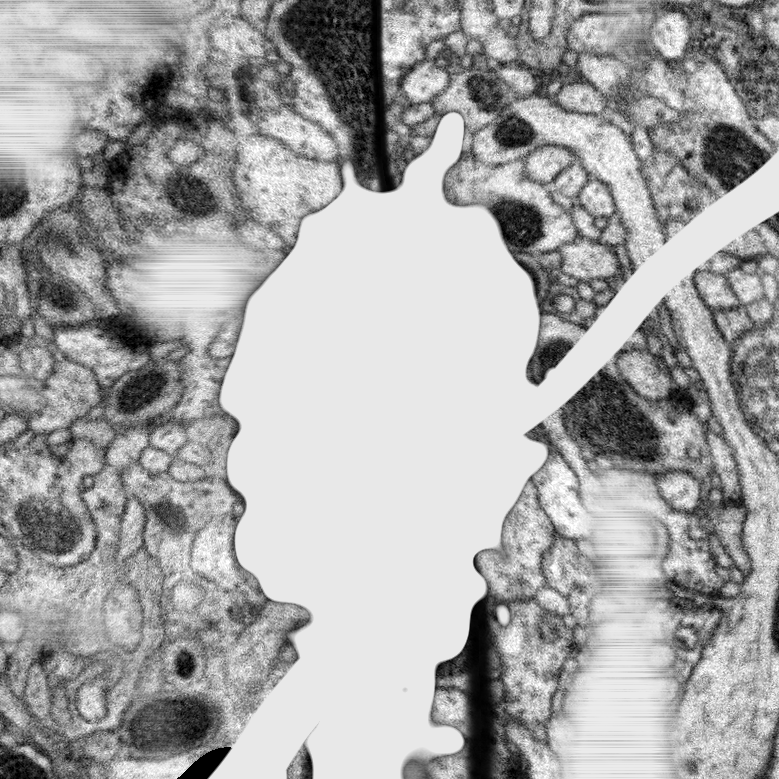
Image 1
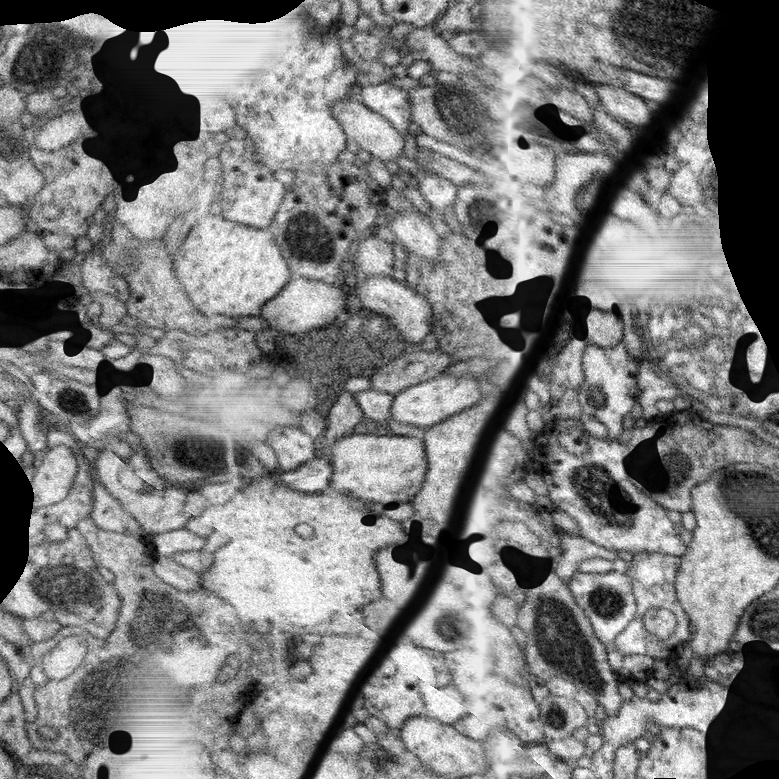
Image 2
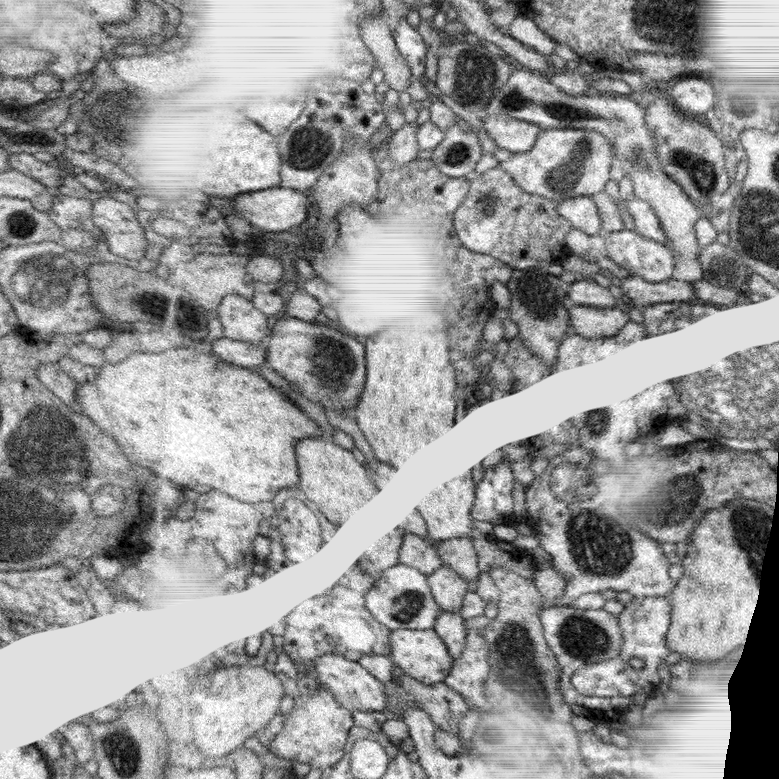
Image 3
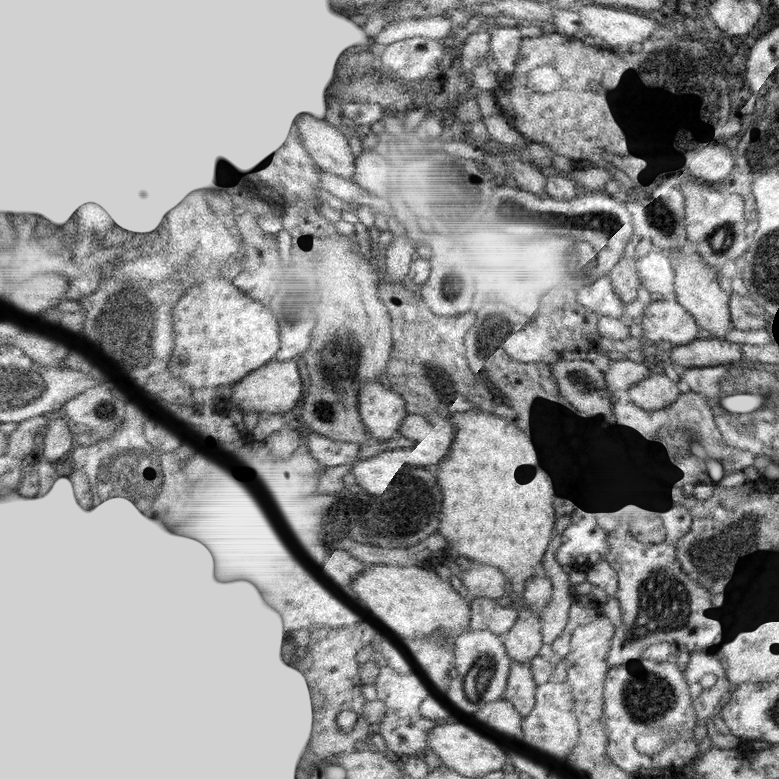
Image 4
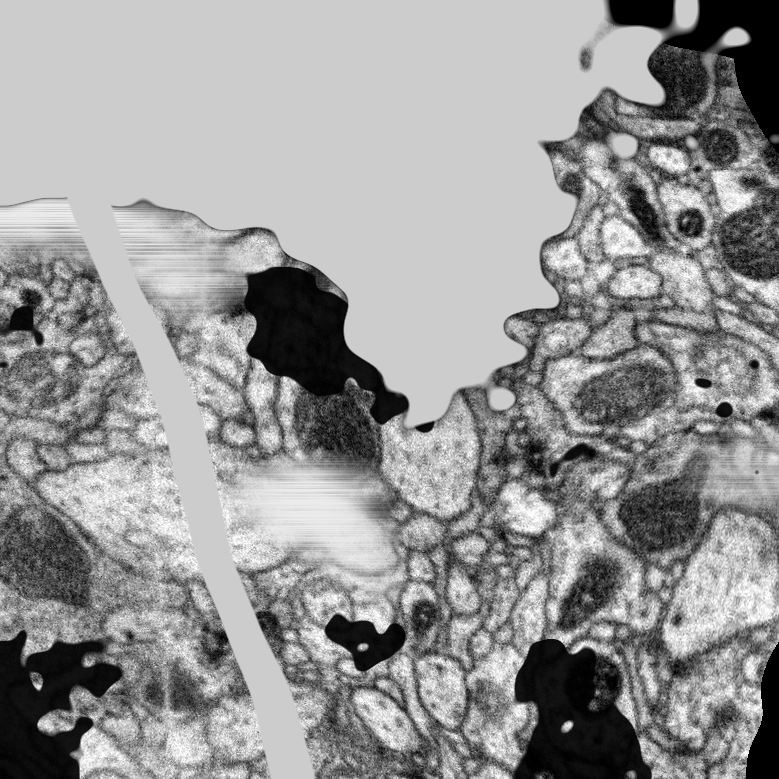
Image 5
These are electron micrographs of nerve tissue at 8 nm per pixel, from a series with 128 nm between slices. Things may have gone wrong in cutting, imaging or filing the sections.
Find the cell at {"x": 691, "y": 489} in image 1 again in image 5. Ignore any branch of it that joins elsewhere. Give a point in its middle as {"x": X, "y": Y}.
{"x": 630, "y": 393}

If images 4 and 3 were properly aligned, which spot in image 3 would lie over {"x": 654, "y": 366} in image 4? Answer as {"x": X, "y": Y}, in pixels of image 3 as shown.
{"x": 614, "y": 292}

